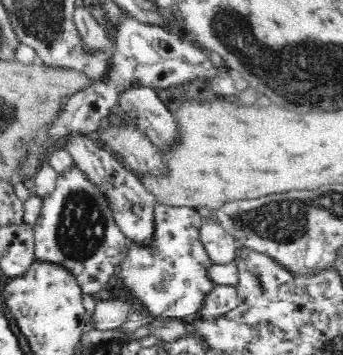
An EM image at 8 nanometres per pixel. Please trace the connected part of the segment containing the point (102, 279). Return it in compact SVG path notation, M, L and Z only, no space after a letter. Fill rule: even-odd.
M76 163L74 167L68 169L68 172L64 171L64 173L58 174L55 190L48 197L42 199L42 213L34 224L37 259L55 260L56 263L70 267L86 295L94 295L94 293L108 289L112 277L118 275L118 271L122 269L123 263L127 261L131 251L131 239L124 235L124 232L119 228L106 190L103 191L100 183L91 179L91 176Z

